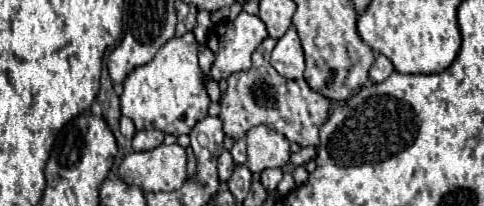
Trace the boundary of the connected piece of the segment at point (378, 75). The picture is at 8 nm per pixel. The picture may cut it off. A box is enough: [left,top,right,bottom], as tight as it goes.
[369,54,395,82]

